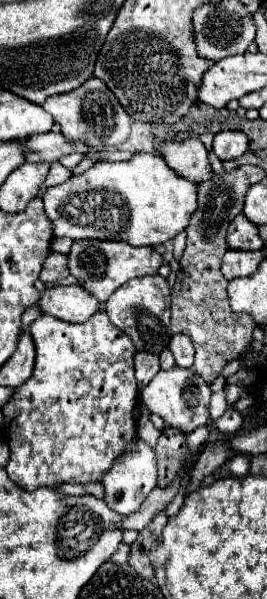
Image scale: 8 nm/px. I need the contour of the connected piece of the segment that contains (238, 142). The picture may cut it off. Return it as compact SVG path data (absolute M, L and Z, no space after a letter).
M217 132L213 138L213 152L219 160L237 160L247 152L247 136L243 132Z

